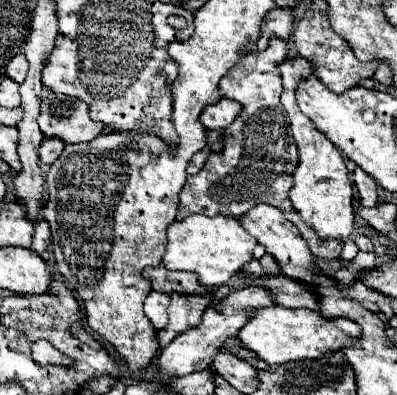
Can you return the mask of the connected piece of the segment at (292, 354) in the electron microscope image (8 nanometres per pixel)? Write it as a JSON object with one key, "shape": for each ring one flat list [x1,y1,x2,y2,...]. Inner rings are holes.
{"shape":[[267,307,267,311,259,311,251,323,247,323,239,331,239,339,243,347,257,353,259,359,269,365,279,365,287,361,305,361,319,359,325,353,335,353,343,347,353,347,361,339,361,327,351,319,325,319,323,315,311,309,287,309,287,307]]}

